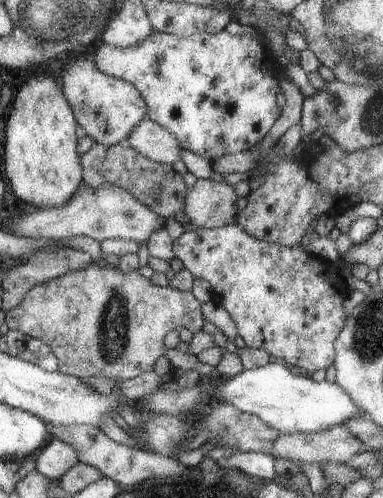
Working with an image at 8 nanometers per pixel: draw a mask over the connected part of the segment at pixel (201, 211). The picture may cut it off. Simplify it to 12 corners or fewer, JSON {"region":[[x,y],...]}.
{"region":[[197,179],[185,214],[195,227],[236,222],[234,186]]}

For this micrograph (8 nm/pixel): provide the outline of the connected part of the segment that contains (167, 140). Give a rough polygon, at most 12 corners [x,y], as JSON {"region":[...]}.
{"region":[[142,120],[124,140],[160,164],[180,159],[178,137]]}

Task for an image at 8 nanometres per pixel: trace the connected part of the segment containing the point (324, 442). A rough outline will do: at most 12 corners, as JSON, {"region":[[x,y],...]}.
{"region":[[344,425],[279,434],[270,452],[296,464],[346,464],[365,445]]}

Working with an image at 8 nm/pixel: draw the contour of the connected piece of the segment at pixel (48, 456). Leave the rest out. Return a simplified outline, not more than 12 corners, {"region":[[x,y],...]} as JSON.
{"region":[[54,439],[36,456],[40,474],[60,478],[78,462],[78,450]]}

